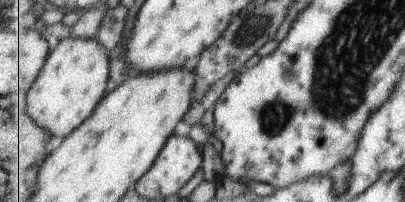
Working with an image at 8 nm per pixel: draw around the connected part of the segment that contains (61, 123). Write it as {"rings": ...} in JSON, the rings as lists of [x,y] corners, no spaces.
{"rings":[[[70,35],[51,52],[44,72],[32,86],[28,98],[28,116],[49,129],[55,138],[67,138],[96,112],[107,94],[111,78],[111,56],[100,38]]]}

